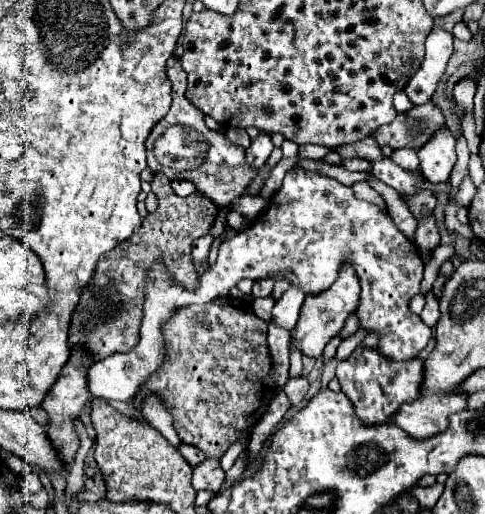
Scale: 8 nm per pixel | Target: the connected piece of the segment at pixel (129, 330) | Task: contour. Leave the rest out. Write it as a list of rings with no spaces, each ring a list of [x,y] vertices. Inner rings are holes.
[[[155,174],[151,180],[151,192],[159,198],[159,206],[153,214],[147,214],[143,218],[141,228],[137,230],[137,234],[131,240],[121,242],[115,250],[111,250],[109,254],[105,254],[105,258],[101,258],[99,266],[97,266],[97,274],[93,278],[93,282],[87,286],[85,294],[81,294],[81,302],[77,304],[77,310],[73,312],[73,322],[71,322],[71,330],[69,330],[69,342],[71,346],[77,342],[83,342],[85,348],[95,356],[95,360],[101,360],[109,354],[115,352],[129,352],[133,350],[133,346],[137,346],[139,342],[139,326],[143,320],[143,302],[145,302],[145,286],[147,286],[147,268],[151,268],[153,264],[161,262],[167,270],[169,276],[181,284],[187,290],[195,290],[199,284],[199,274],[197,270],[191,266],[191,244],[193,240],[197,240],[201,234],[207,234],[209,228],[213,226],[219,208],[203,194],[195,192],[189,194],[185,198],[177,196],[171,188],[171,182],[165,174]]]

